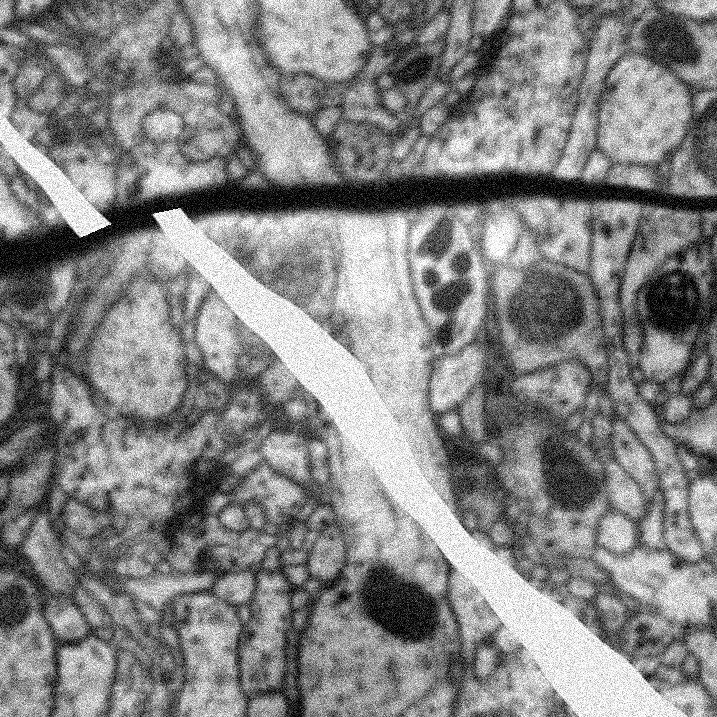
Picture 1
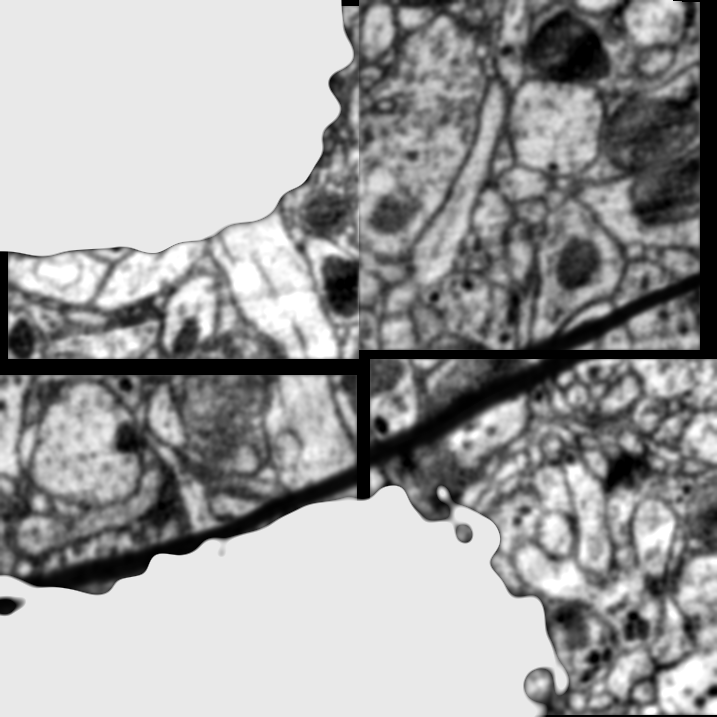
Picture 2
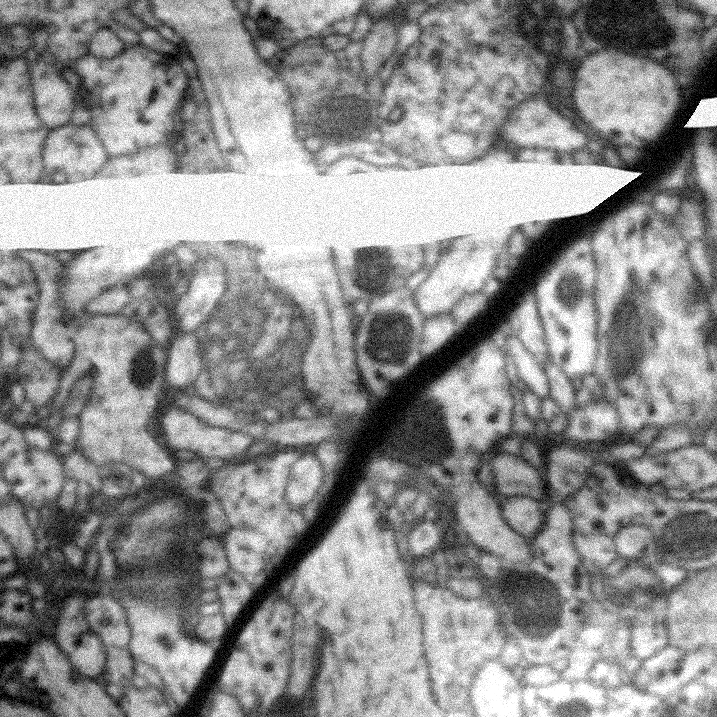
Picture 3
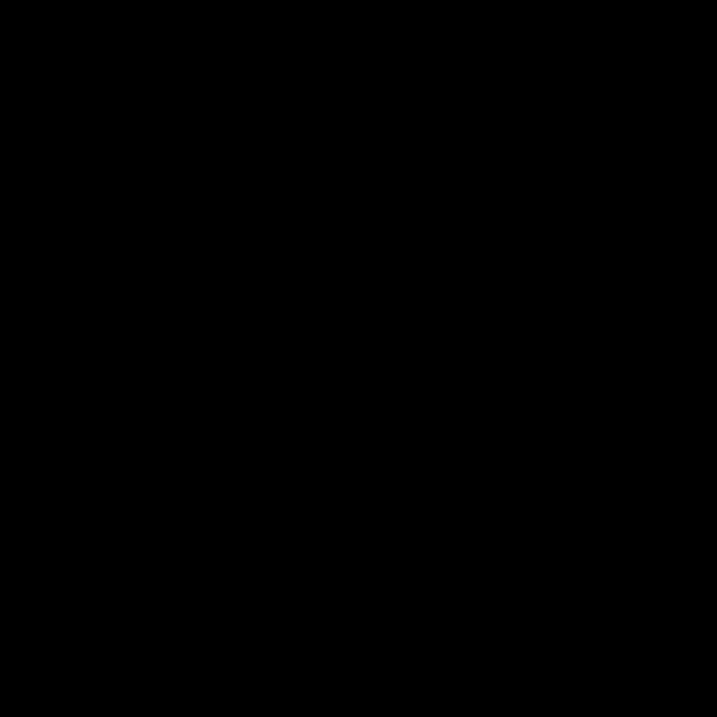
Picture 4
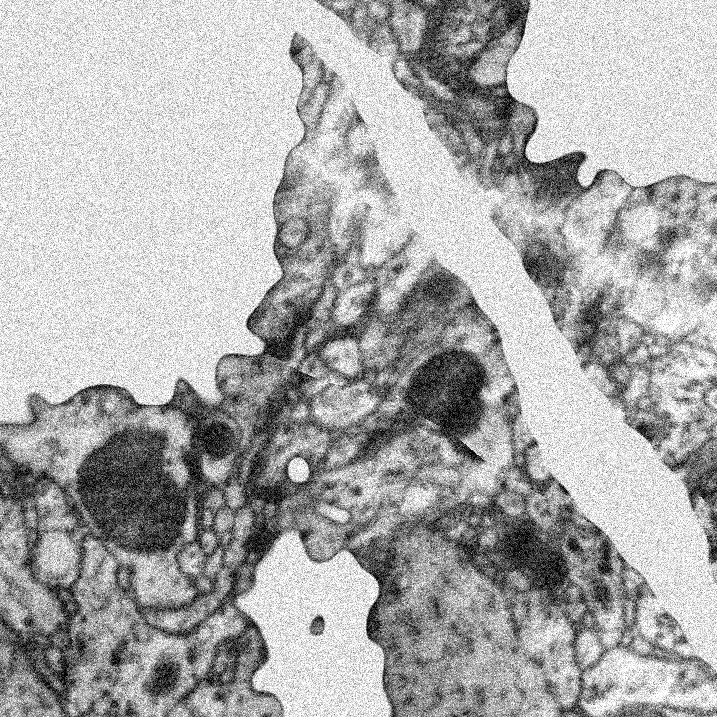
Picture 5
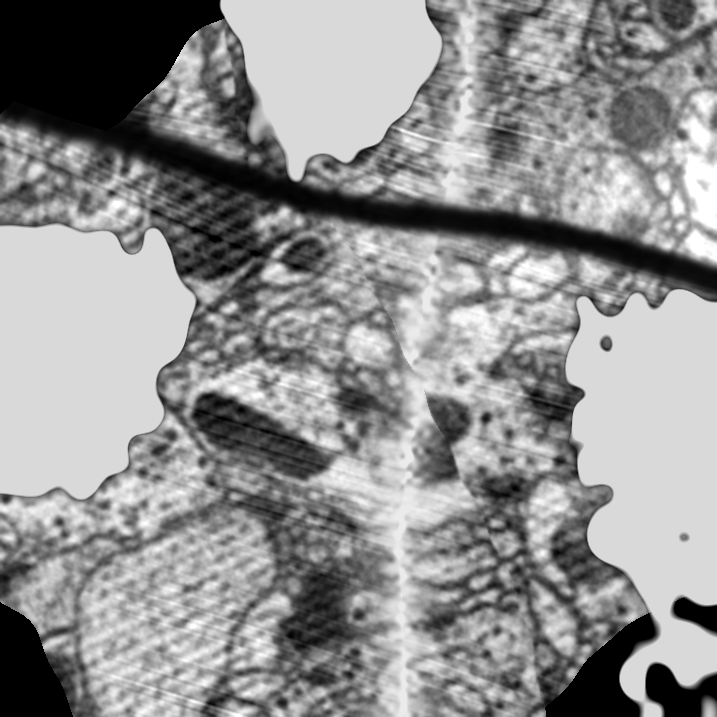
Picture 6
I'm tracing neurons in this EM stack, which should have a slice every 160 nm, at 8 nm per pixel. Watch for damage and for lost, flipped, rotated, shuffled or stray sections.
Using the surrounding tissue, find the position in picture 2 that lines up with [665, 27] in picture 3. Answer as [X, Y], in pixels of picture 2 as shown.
[598, 54]

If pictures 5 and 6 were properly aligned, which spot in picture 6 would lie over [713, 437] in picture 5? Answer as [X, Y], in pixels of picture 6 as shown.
[452, 679]

